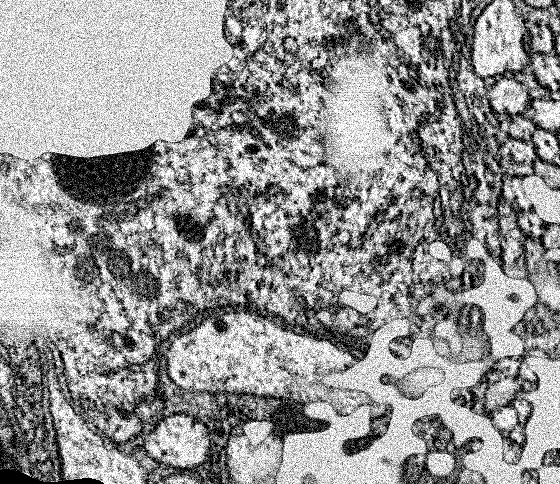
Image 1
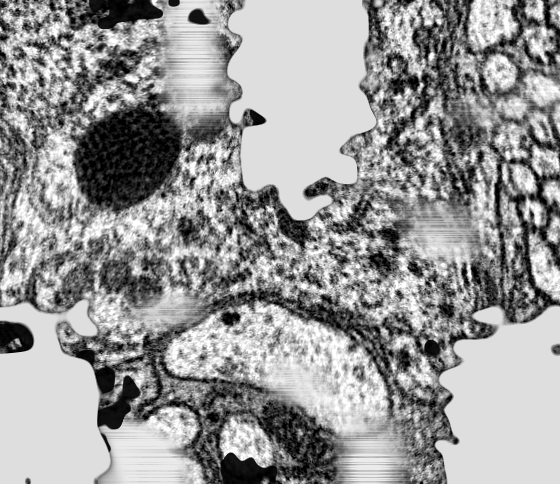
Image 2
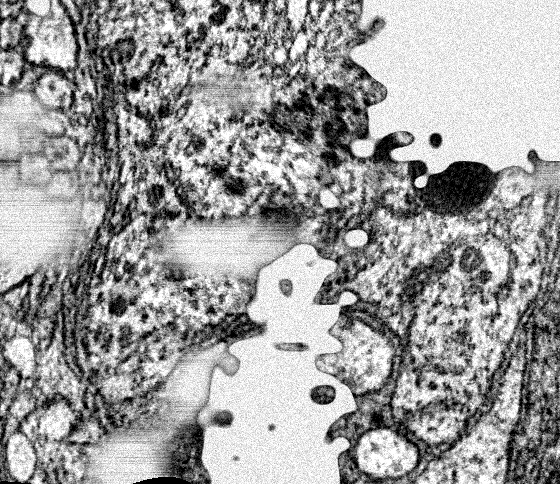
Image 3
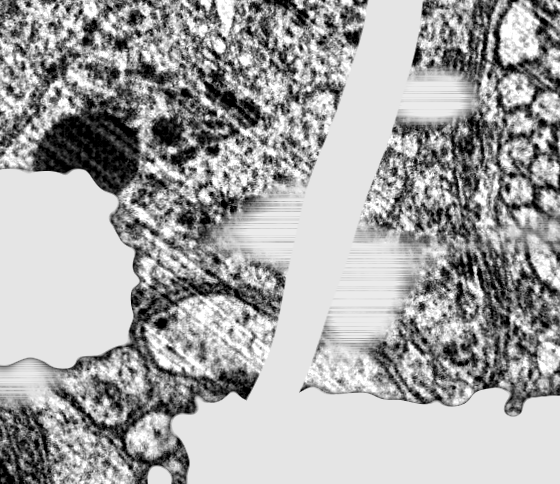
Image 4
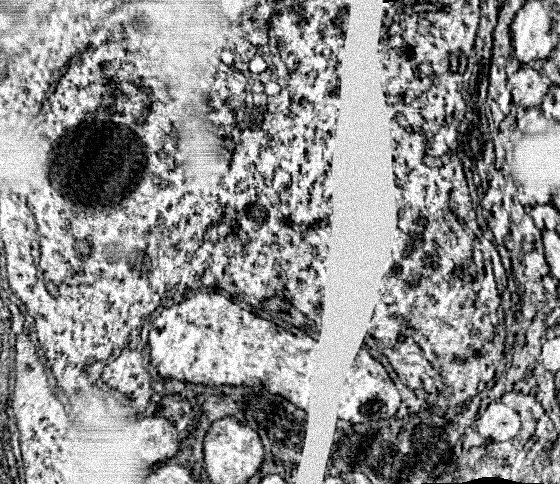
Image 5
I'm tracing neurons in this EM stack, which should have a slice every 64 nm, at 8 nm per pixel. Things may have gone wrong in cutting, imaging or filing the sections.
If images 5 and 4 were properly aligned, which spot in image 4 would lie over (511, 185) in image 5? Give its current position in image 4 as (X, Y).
(496, 184)

